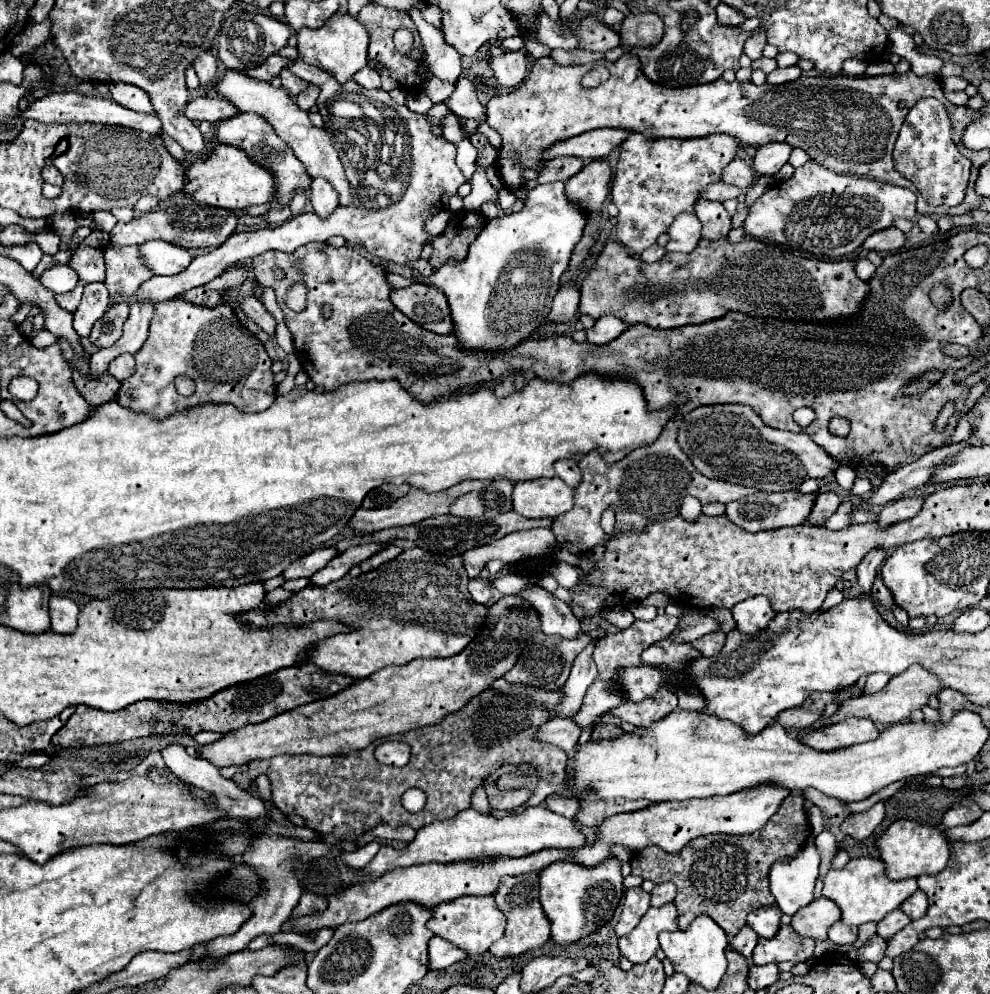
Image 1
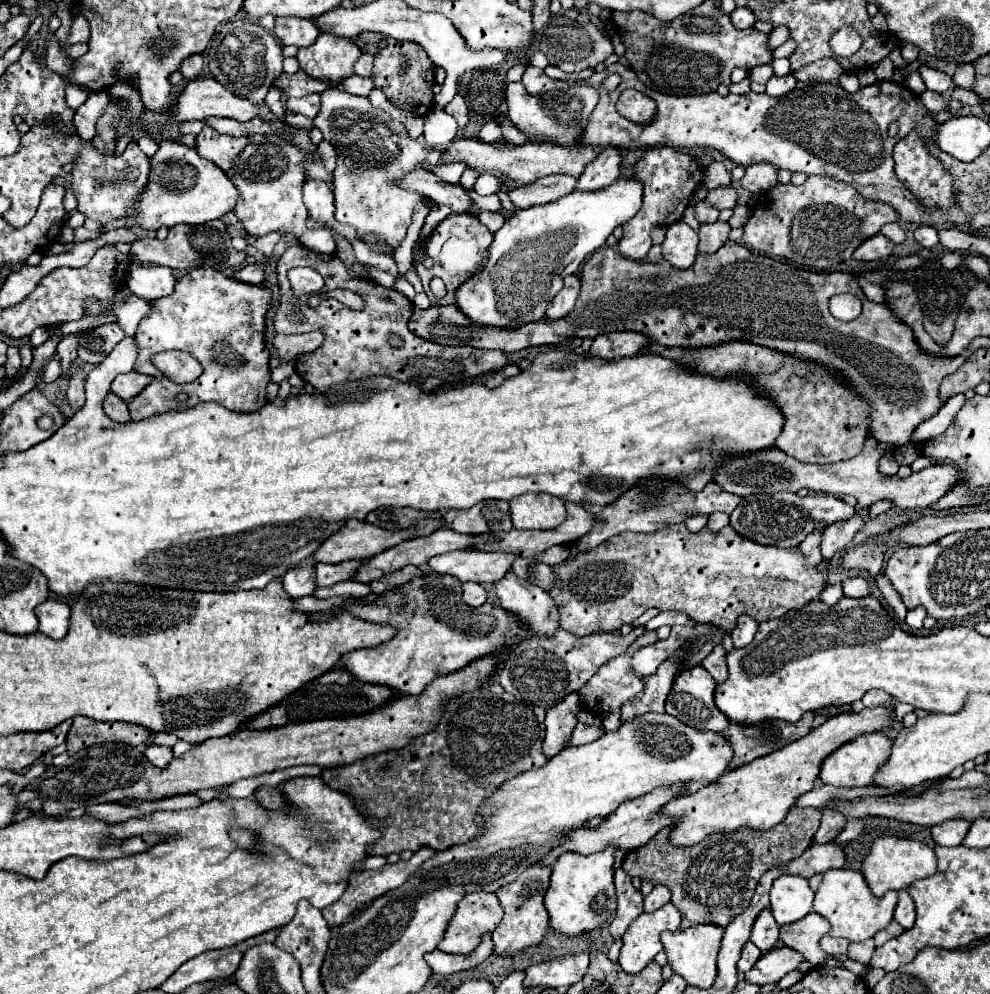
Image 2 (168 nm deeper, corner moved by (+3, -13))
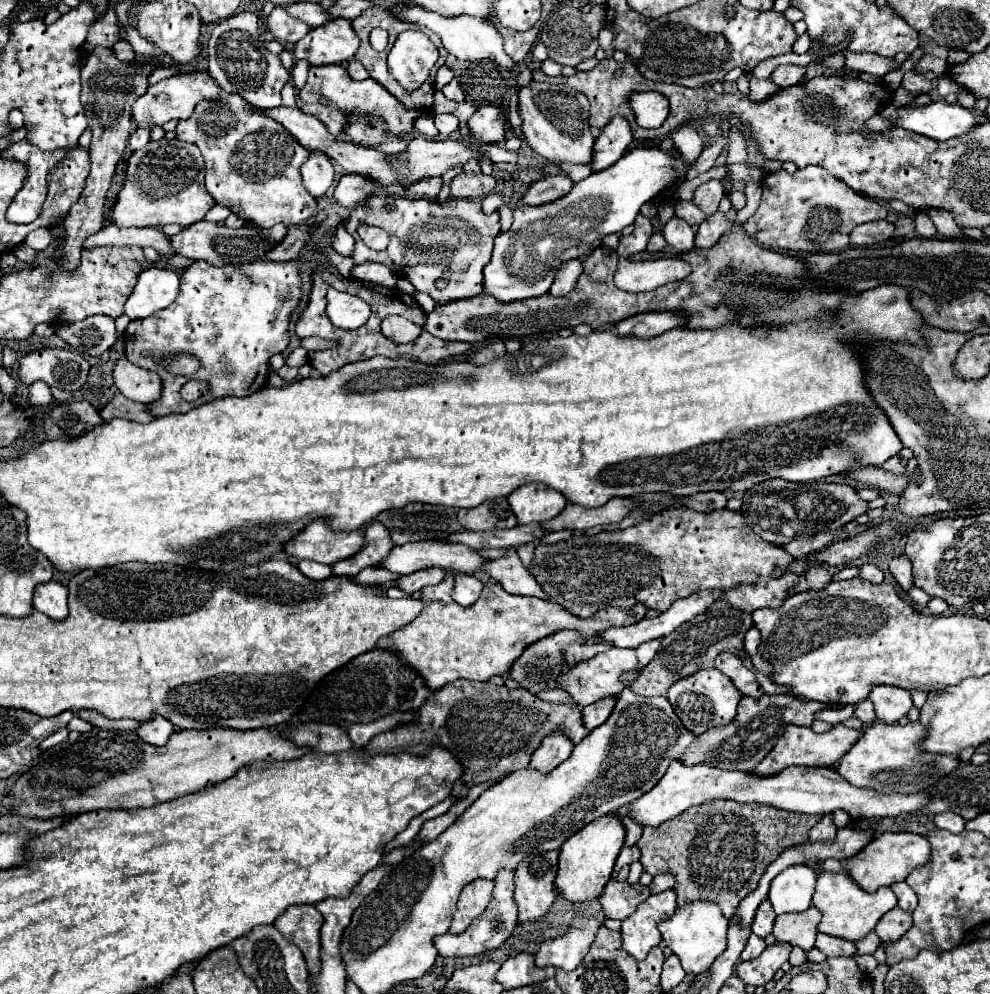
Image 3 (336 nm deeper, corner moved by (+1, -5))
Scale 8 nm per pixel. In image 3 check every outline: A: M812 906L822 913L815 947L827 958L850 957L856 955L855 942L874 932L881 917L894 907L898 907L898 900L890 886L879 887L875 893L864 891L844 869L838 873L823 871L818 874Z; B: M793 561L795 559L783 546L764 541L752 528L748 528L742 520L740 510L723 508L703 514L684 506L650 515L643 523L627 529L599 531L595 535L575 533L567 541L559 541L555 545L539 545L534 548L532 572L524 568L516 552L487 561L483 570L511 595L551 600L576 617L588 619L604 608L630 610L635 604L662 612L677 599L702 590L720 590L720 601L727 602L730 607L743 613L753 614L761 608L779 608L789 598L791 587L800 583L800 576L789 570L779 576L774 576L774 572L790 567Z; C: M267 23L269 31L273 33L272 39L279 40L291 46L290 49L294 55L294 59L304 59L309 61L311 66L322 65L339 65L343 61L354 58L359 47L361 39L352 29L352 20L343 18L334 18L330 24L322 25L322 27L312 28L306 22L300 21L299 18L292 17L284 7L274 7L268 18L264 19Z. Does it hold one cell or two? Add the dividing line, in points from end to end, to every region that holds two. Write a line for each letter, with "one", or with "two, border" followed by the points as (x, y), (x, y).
A: two, border (818, 932), (825, 932), (854, 942)
B: two, border (532, 572), (531, 575), (548, 599)
C: two, border (312, 28), (300, 40), (290, 45)

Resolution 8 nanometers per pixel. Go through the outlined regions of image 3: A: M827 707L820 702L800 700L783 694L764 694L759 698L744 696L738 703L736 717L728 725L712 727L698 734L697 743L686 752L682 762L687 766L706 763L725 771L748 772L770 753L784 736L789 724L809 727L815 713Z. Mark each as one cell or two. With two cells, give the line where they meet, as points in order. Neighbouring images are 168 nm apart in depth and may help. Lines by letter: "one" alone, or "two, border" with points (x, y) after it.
A: one

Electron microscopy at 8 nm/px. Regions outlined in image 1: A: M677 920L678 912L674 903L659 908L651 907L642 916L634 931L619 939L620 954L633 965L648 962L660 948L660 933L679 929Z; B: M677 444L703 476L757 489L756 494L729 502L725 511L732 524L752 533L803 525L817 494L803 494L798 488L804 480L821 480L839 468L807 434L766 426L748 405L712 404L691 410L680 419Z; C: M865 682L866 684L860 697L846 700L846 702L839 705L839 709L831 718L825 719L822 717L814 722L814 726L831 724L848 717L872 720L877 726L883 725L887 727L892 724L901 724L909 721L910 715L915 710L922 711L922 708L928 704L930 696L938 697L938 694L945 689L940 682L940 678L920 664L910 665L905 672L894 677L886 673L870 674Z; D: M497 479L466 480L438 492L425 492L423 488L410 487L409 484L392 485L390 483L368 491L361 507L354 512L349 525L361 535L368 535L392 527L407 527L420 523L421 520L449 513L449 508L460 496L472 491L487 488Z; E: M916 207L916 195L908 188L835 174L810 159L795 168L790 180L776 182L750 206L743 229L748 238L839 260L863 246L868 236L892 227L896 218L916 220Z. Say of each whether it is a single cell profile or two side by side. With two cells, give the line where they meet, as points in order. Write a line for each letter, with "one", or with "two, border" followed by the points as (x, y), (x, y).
A: one
B: two, border (757, 491), (777, 491), (797, 491)
C: two, border (891, 677), (879, 691), (872, 694), (862, 693)
D: two, border (411, 487), (406, 493), (387, 506), (376, 508), (361, 507)
E: one

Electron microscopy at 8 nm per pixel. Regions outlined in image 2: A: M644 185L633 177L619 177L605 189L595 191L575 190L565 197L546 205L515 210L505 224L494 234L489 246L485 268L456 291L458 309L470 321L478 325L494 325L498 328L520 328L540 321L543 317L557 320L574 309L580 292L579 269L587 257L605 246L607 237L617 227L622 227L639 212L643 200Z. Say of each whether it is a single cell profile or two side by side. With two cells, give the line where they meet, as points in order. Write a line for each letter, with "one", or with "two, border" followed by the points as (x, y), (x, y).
A: two, border (578, 273), (571, 273), (562, 281), (561, 288), (547, 305), (544, 313), (546, 316)

